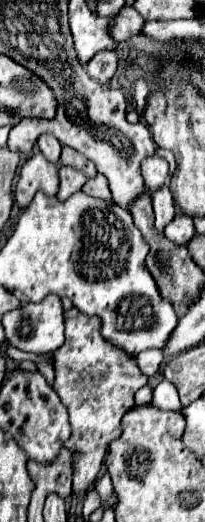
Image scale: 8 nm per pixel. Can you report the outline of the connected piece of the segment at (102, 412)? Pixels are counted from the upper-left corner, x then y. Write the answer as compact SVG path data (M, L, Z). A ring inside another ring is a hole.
M70 308L64 312L66 318L66 340L64 344L54 352L54 370L56 370L56 380L54 380L54 390L58 392L62 404L66 406L70 414L70 424L72 424L72 436L66 442L66 448L76 450L78 456L74 458L74 484L72 484L72 494L86 494L88 488L96 482L98 472L102 468L102 460L106 454L108 444L120 436L122 426L120 420L126 410L134 406L134 394L138 388L146 386L148 378L138 370L136 360L132 356L126 356L124 352L118 352L112 344L106 344L100 334L100 322L98 316L86 316L78 308Z

